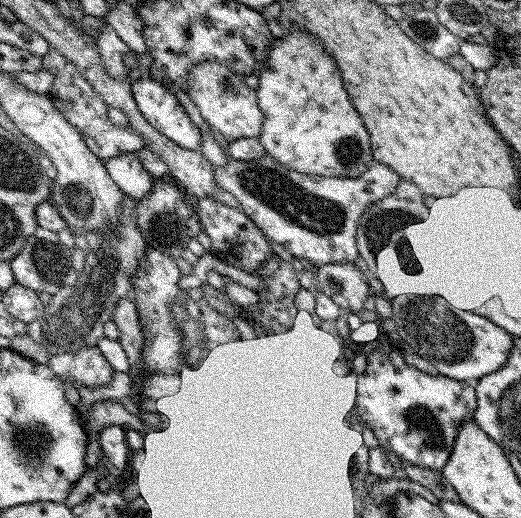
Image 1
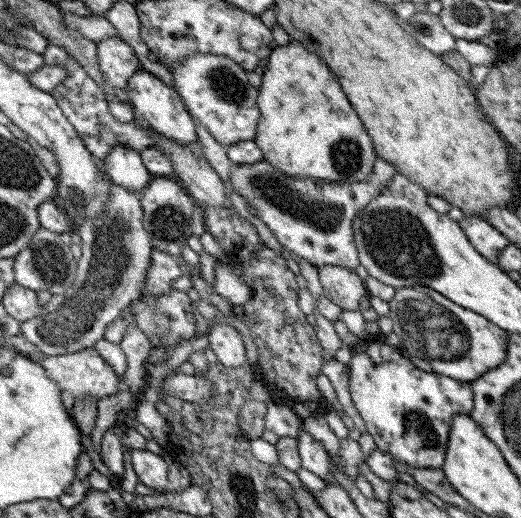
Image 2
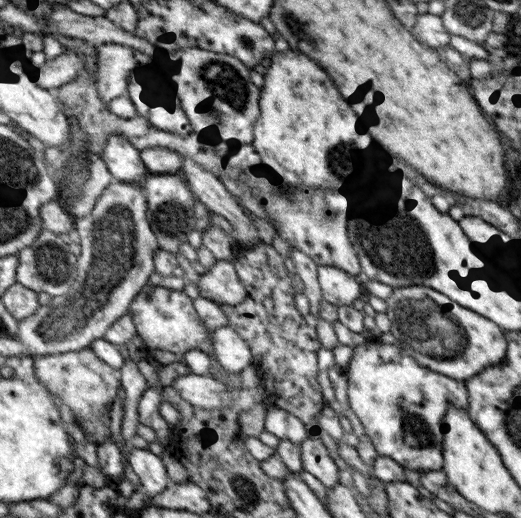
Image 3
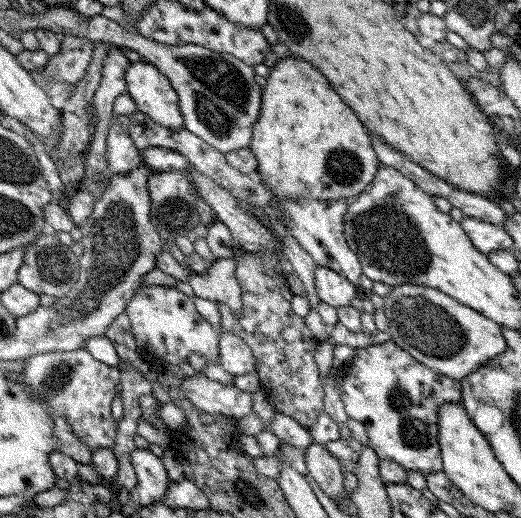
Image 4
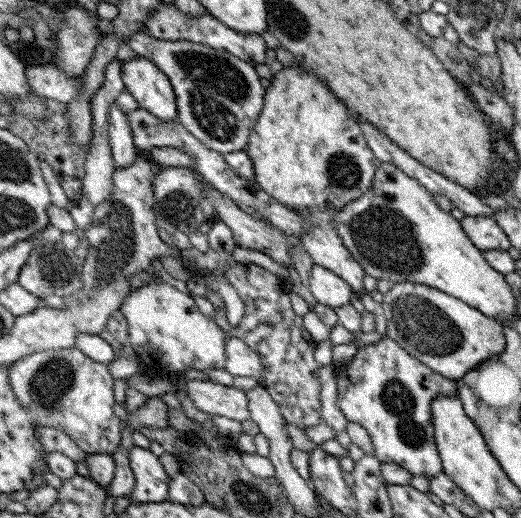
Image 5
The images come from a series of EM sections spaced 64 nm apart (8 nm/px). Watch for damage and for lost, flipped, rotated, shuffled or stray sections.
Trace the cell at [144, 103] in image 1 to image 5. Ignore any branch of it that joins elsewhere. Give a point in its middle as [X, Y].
[142, 78]

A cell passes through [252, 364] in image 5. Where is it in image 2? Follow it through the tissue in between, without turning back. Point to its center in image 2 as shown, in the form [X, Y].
[225, 342]

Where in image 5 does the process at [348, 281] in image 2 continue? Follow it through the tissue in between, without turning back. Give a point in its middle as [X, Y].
[329, 290]

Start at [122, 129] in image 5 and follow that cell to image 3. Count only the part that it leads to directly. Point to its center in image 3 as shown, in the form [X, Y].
[124, 161]

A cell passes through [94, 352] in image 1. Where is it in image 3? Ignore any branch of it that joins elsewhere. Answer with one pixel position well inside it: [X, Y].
[80, 381]

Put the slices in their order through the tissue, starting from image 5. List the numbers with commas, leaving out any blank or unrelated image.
5, 4, 3, 2, 1

